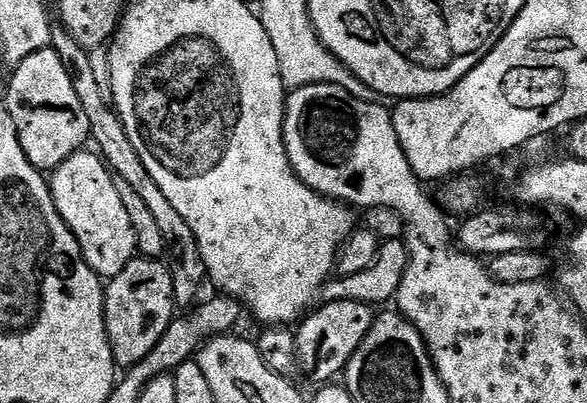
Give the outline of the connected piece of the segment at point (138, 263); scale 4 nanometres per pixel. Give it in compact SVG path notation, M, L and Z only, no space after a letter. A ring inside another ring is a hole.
M136 256L132 262L125 264L125 272L106 283L103 307L116 367L137 365L165 335L177 314L175 280L170 265L158 258Z

